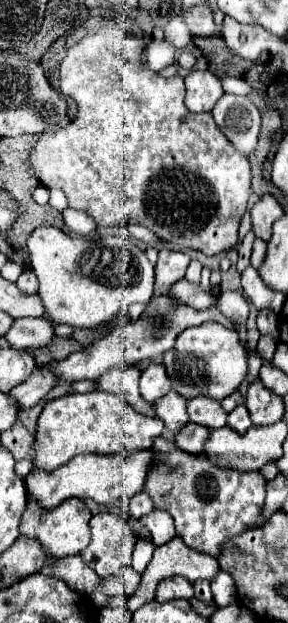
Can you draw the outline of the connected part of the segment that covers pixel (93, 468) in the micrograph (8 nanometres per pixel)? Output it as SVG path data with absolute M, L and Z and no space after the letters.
M138 451L128 455L76 455L70 463L54 469L54 471L40 471L32 469L28 477L24 477L28 499L38 503L42 509L50 511L60 505L64 499L92 499L100 505L114 503L122 497L134 497L144 489L146 475L150 467L156 465L156 459L150 451Z

